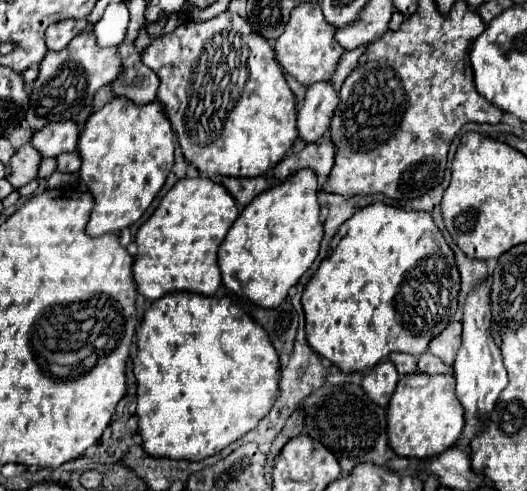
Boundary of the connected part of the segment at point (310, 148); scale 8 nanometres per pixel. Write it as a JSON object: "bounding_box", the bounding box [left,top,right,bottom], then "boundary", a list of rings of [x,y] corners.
{"bounding_box":[274,134,336,180],"boundary":[[[326,134],[326,136],[322,136],[322,140],[318,140],[318,144],[306,144],[306,148],[302,152],[294,152],[294,154],[286,156],[274,168],[274,174],[278,180],[286,180],[294,172],[298,172],[302,168],[310,168],[318,176],[328,176],[334,166],[334,156],[336,156],[334,142]]]}

